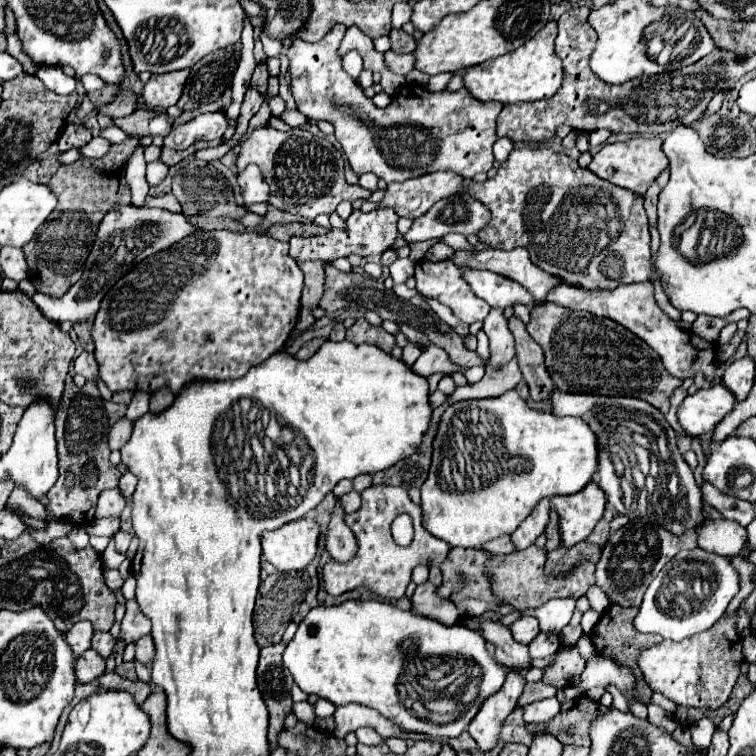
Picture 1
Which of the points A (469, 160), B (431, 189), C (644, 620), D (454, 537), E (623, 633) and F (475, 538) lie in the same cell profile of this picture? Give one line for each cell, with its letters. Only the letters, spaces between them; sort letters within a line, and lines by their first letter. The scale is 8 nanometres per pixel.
A
B
C
D F
E

